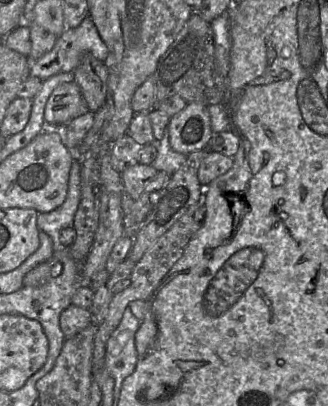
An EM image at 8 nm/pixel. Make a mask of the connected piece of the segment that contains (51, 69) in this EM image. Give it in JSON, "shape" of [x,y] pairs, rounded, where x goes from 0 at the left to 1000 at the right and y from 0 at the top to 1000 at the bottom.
{"shape":[[[271,39],[238,67],[204,69],[149,128],[95,155],[88,182],[134,200],[186,177],[223,177],[265,131],[308,153],[332,131]]]}

